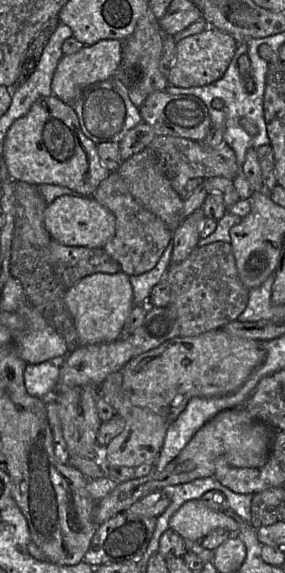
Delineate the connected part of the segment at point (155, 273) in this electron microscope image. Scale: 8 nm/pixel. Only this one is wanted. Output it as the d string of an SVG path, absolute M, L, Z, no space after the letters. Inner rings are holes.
M173 238L162 253L156 265L148 272L141 275L132 275L130 282L133 289L134 305L148 304L152 288L164 279L171 266L171 254L173 251Z

